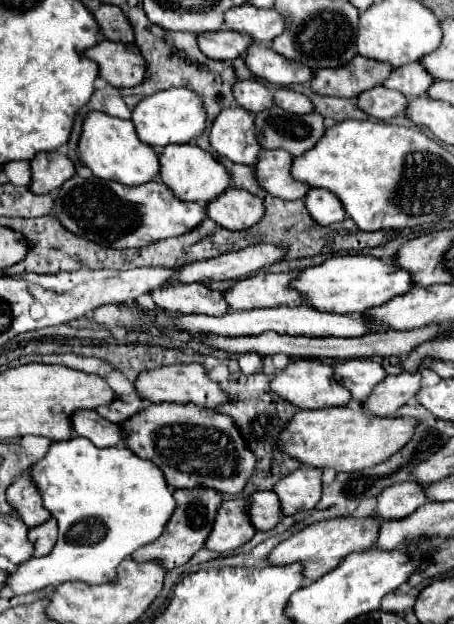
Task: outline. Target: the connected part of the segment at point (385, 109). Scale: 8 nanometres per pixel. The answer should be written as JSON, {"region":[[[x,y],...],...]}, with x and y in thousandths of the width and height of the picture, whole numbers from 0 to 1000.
{"region":[[[826,138],[786,154],[786,170],[830,192],[857,192],[874,183],[888,183],[896,167],[896,154],[848,138]]]}

